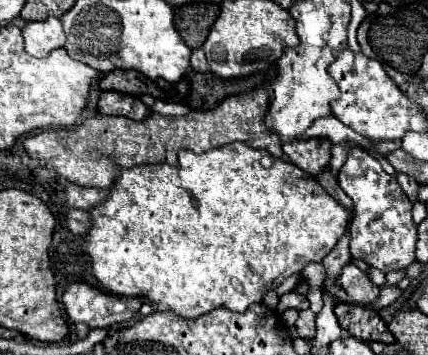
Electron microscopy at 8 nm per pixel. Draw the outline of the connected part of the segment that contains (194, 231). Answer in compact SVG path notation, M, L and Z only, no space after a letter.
M233 142L229 146L213 148L203 154L195 154L191 150L179 152L179 168L169 164L147 164L137 168L121 168L121 176L117 178L115 186L111 188L109 198L93 208L93 226L87 232L87 252L93 258L93 274L99 280L99 284L117 294L117 296L131 296L131 298L147 298L151 302L163 302L173 312L177 312L183 318L197 318L205 312L211 312L215 308L229 308L235 312L245 312L251 304L257 304L263 300L263 296L277 288L285 278L301 272L309 262L321 262L333 246L339 242L339 238L345 234L351 212L343 208L333 196L329 196L317 180L313 180L311 174L305 174L301 168L297 168L291 162L285 162L281 158L273 158L265 150L249 148L243 142Z

